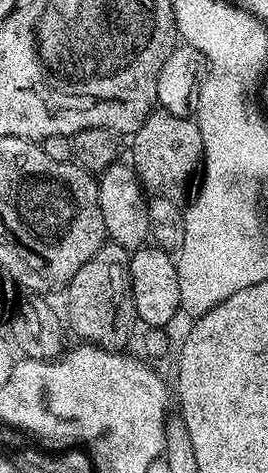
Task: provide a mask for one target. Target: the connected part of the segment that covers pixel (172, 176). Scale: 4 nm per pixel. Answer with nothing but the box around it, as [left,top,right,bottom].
[130,108,204,196]

